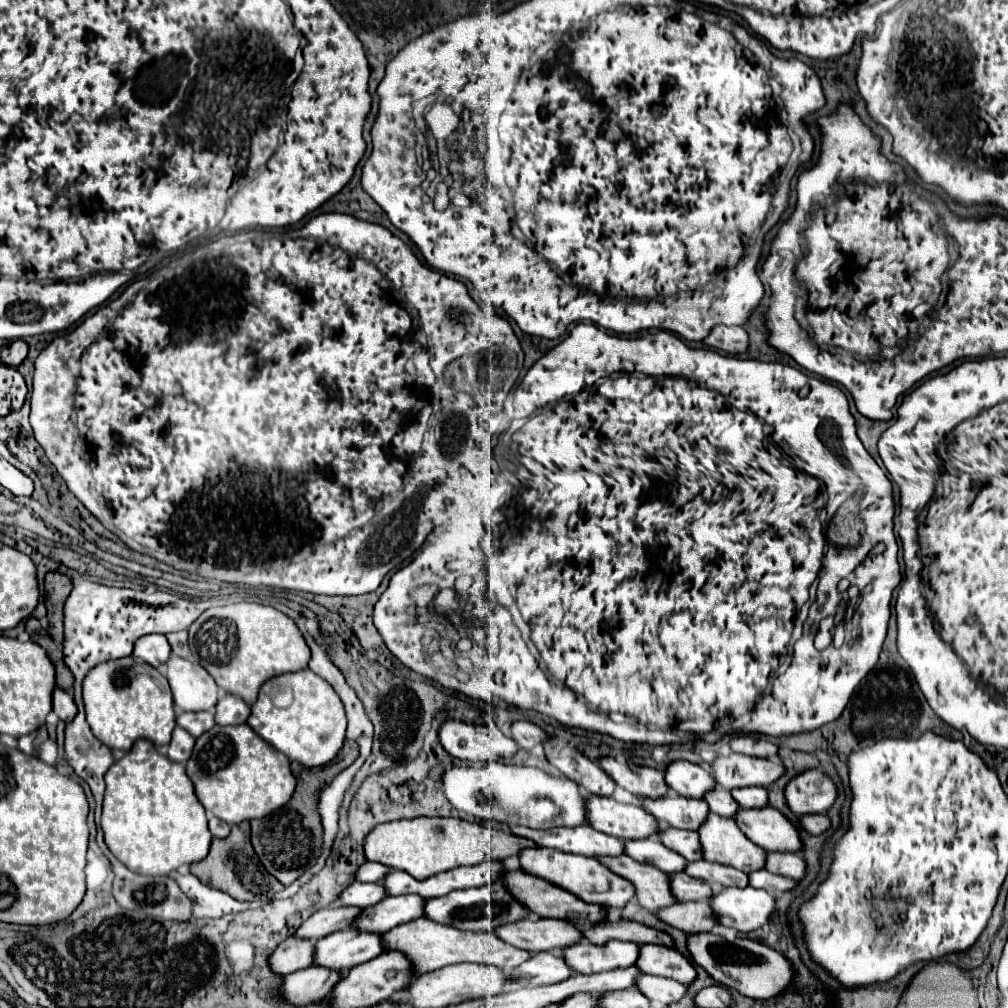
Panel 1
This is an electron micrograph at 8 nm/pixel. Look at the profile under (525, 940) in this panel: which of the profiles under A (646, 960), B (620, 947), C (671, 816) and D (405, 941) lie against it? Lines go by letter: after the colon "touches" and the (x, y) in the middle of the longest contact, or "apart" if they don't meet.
A: apart
B: touches (574, 944)
C: apart
D: touches (512, 943)

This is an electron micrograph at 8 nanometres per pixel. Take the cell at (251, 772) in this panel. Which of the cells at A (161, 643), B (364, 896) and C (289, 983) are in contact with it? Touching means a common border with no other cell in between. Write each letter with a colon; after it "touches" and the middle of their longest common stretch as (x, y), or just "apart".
A: apart
B: apart
C: apart

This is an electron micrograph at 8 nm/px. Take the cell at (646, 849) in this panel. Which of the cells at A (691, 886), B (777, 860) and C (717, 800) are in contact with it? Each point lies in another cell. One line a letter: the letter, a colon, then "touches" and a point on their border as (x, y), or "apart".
A: touches (676, 873)
B: apart
C: apart

